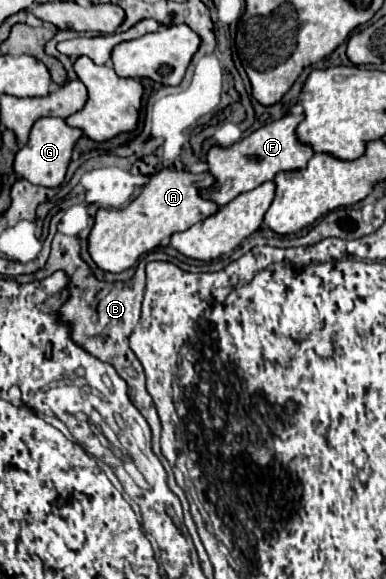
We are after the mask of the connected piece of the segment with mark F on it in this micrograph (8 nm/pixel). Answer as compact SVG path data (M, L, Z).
M288 114L282 116L280 120L264 124L262 128L258 128L256 132L252 132L250 136L242 138L240 142L228 148L220 148L220 146L210 148L208 164L210 164L210 174L216 178L216 184L208 192L204 192L204 196L214 200L218 206L226 206L236 196L250 192L268 180L274 180L278 172L302 170L308 164L308 160L314 156L312 146L304 146L304 142L296 138L296 126L302 120L304 114Z

